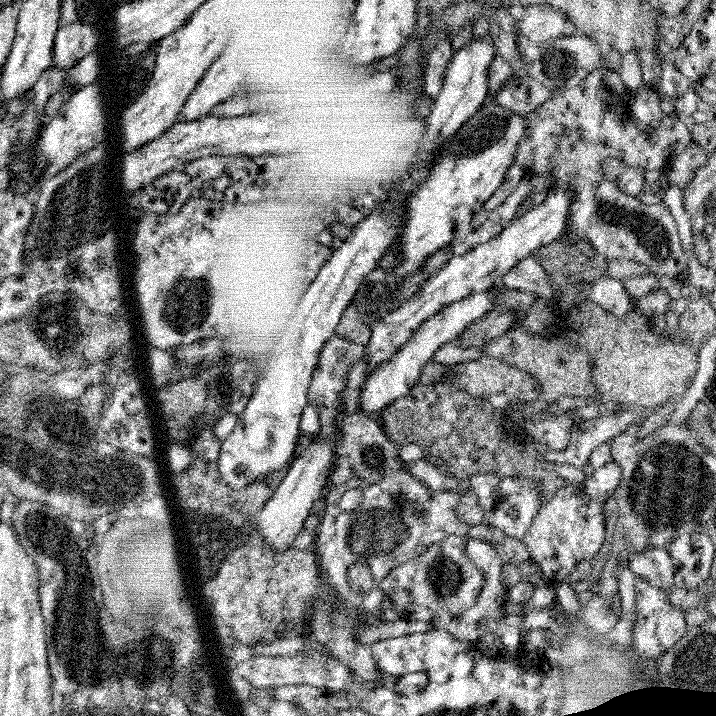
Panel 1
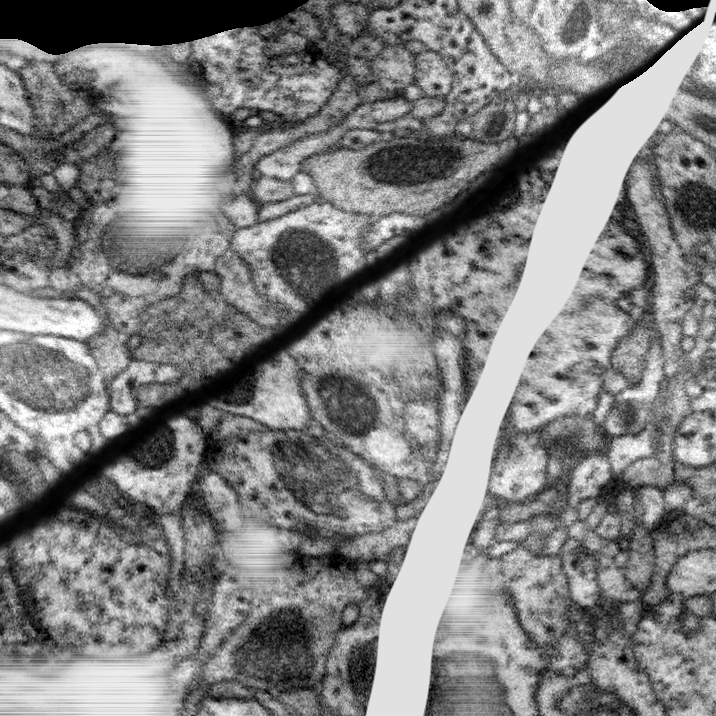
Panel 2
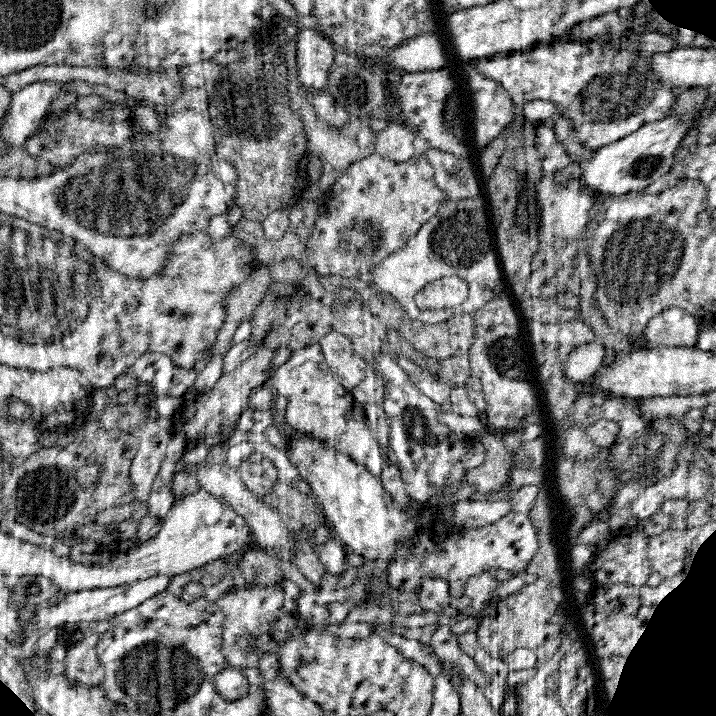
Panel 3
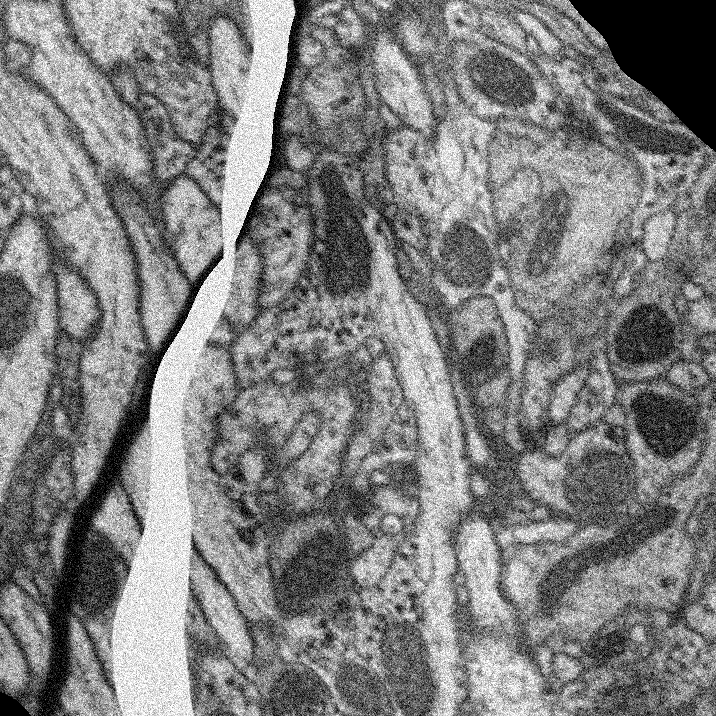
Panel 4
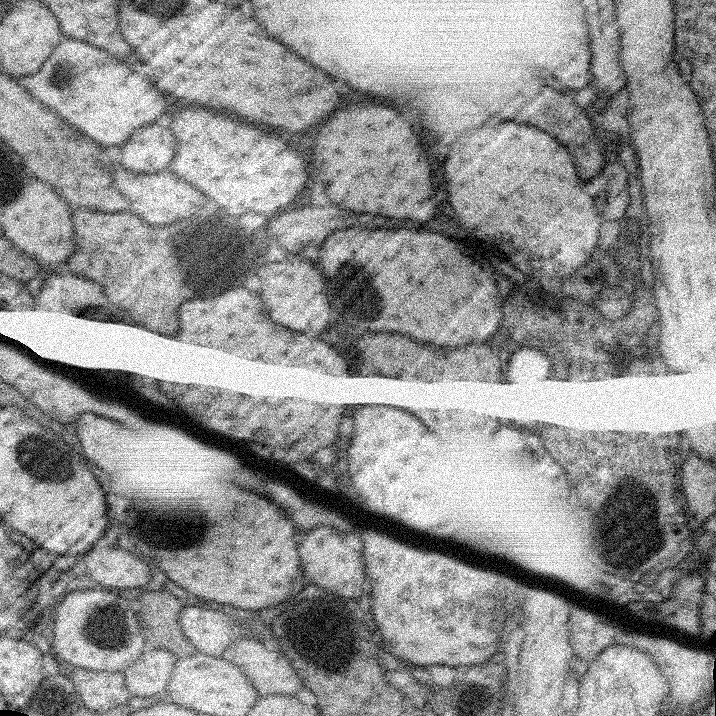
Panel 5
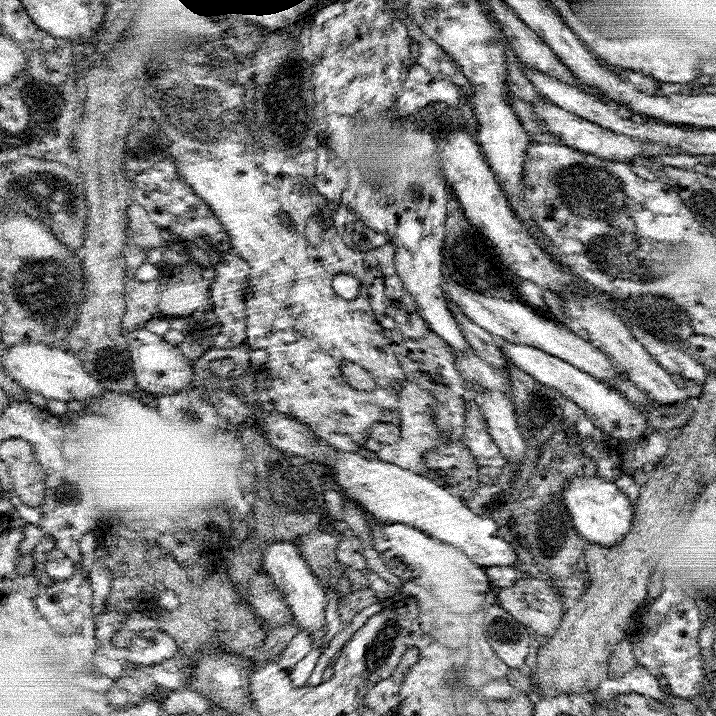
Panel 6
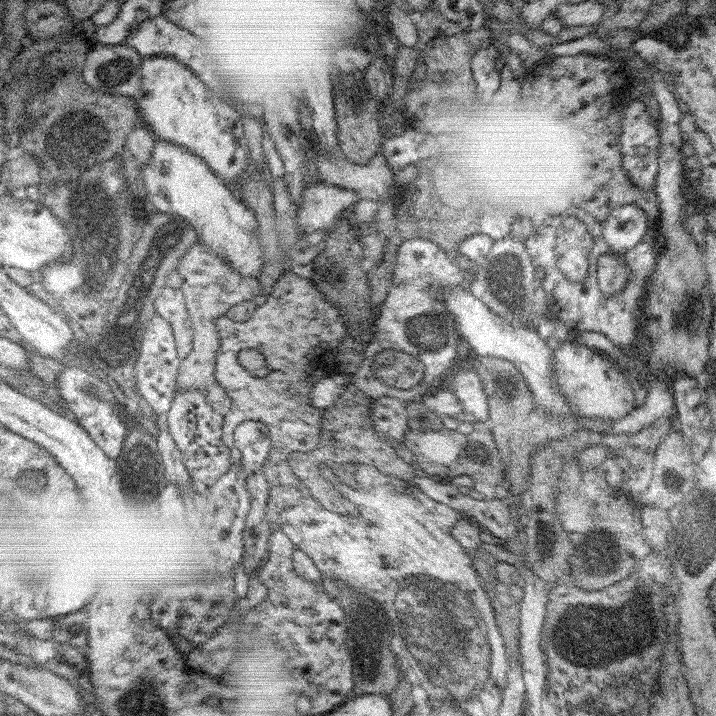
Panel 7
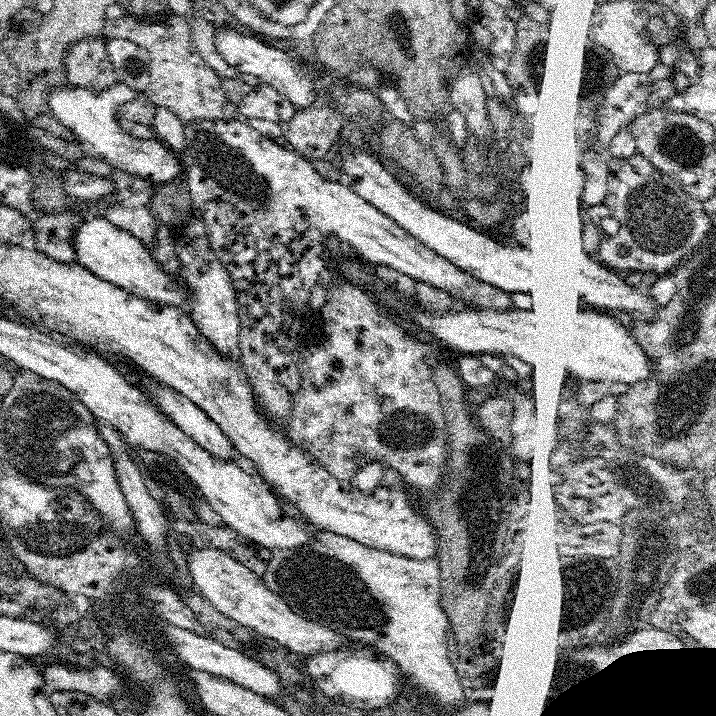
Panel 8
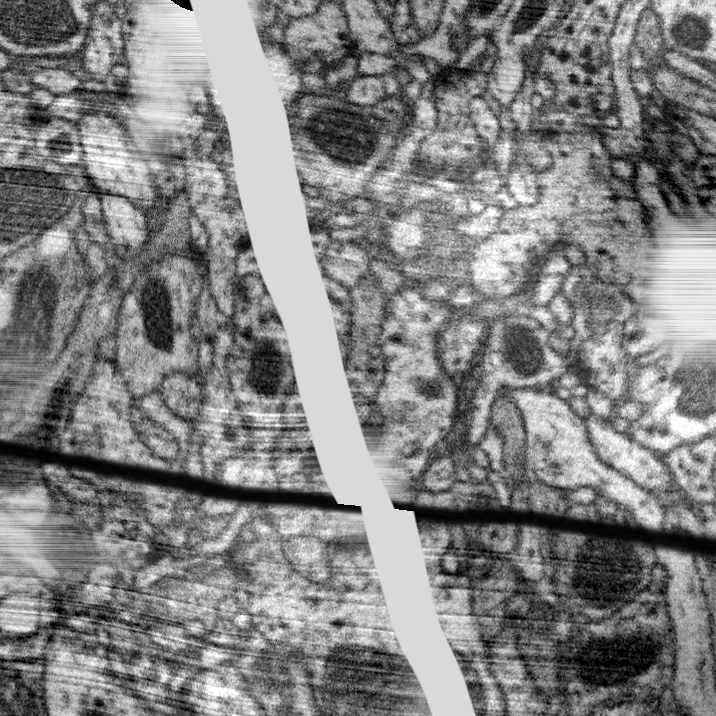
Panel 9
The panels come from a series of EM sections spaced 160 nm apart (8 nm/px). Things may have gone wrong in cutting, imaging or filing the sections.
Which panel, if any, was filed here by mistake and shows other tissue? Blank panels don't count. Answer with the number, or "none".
5

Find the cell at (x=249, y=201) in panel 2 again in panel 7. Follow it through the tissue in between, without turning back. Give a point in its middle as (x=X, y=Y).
(x=173, y=182)

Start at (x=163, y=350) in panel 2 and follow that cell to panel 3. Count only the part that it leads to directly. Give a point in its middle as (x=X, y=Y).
(x=542, y=210)

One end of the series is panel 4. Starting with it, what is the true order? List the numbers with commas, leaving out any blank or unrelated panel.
4, 8, 1, 6, 7, 9, 3, 2

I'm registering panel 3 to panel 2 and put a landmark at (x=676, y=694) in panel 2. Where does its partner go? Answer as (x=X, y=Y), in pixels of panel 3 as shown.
(x=15, y=382)

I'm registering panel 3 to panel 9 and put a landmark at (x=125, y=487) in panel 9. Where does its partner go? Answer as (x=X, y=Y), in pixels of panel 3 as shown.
(x=379, y=200)

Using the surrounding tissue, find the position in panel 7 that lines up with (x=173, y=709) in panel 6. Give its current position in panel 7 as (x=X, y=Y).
(x=434, y=42)

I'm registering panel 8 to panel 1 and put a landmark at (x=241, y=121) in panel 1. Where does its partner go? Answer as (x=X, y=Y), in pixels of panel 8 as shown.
(x=208, y=379)

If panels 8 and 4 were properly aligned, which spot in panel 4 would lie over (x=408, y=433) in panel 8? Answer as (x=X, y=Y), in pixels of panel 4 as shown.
(x=293, y=491)

